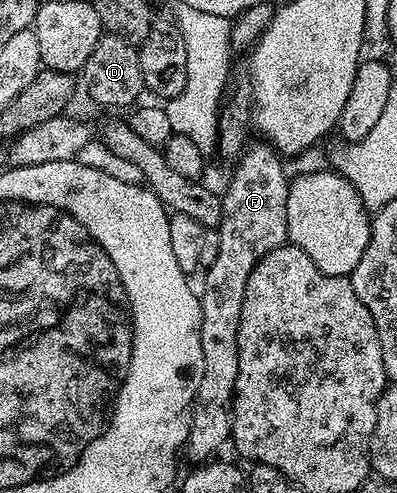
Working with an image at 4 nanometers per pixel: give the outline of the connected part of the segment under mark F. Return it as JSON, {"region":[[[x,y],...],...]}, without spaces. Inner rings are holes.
{"region":[[[266,141],[258,142],[238,156],[239,164],[227,188],[221,191],[221,219],[217,228],[221,246],[217,261],[206,268],[204,275],[207,276],[203,279],[203,291],[201,287],[199,295],[203,372],[191,406],[191,424],[185,444],[185,455],[187,451],[192,459],[190,462],[195,465],[208,462],[216,456],[213,454],[219,446],[231,438],[231,400],[235,398],[237,379],[237,329],[249,273],[253,273],[257,261],[261,261],[265,253],[288,242],[285,205],[289,174],[274,146]]]}

